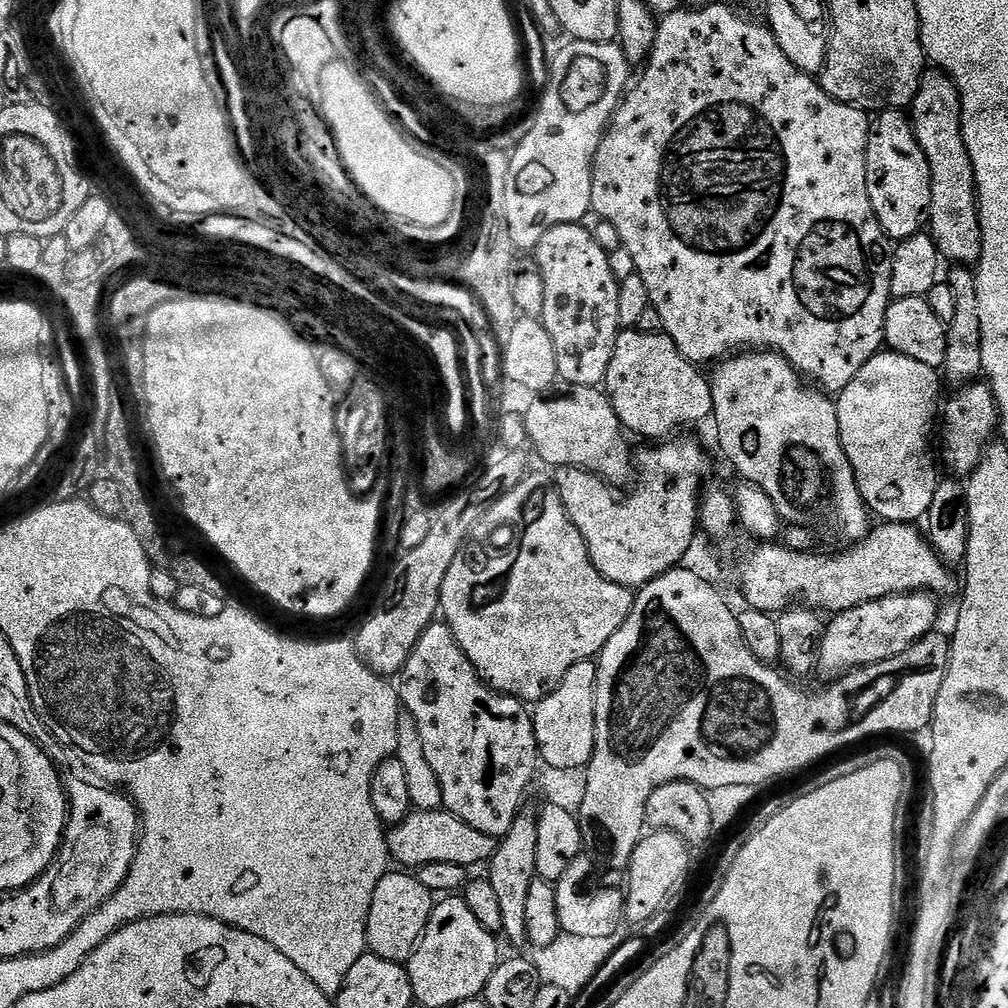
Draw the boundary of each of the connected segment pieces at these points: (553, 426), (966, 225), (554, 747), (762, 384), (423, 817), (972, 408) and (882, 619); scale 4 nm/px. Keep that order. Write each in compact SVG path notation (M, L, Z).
M564 384L547 394L537 395L533 400L536 401L529 408L523 409L525 426L528 431L527 443L531 447L536 447L537 454L546 463L552 464L553 469L581 468L592 472L595 476L600 477L605 484L617 490L627 489L633 483L634 451L632 452L631 446L628 445L629 437L626 435L625 426L618 418L614 406L609 402L607 392L599 387Z
M932 66L925 71L922 82L918 86L918 94L910 105L912 129L930 162L930 178L932 179L932 210L930 213L930 235L936 242L945 261L953 260L956 266L972 266L979 261L982 250L982 226L980 225L980 206L976 203L976 175L970 162L970 154L966 142L962 138L962 122L960 121L960 91L951 76Z
M597 661L578 662L548 696L535 701L532 721L540 759L555 769L587 768L595 750L595 690Z
M744 350L731 358L715 365L711 373L710 383L712 385L712 416L716 420L716 436L720 439L720 448L724 451L724 456L736 467L736 472L741 477L741 481L747 482L754 488L760 488L774 502L776 513L780 515L781 521L785 525L797 524L803 528L821 530L825 528L828 532L833 532L844 542L855 542L867 536L870 531L870 513L864 504L862 494L858 490L858 482L854 478L854 470L850 466L850 458L846 458L846 450L840 441L840 431L838 430L838 414L836 413L836 400L831 395L825 394L819 387L806 382L805 377L797 372L792 363L781 356L778 352L771 350Z
M441 810L438 812L409 812L401 824L391 825L387 833L388 851L391 859L397 865L408 870L418 870L430 862L454 862L454 866L462 866L472 870L475 864L487 865L496 852L497 837L487 836L474 826L466 826L453 812Z
M973 382L967 386L961 387L960 392L952 401L945 403L942 408L942 427L938 432L938 440L944 443L944 460L942 456L942 464L949 468L949 473L955 474L957 477L967 477L969 472L973 472L978 466L978 462L982 458L982 454L993 443L994 437L998 429L1001 427L1000 406L994 398L991 388L984 382Z
M907 592L871 600L845 612L835 613L829 619L832 620L829 624L827 621L818 640L819 671L821 668L828 678L839 678L855 669L867 668L869 664L877 664L902 654L910 645L937 627L936 603L938 600L933 593Z

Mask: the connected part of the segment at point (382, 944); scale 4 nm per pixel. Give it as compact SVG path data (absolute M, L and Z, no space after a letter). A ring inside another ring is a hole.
M389 870L382 882L378 882L378 890L374 890L370 902L370 918L366 926L367 951L395 964L407 965L430 922L433 907L434 894L422 886L419 875L404 870Z

